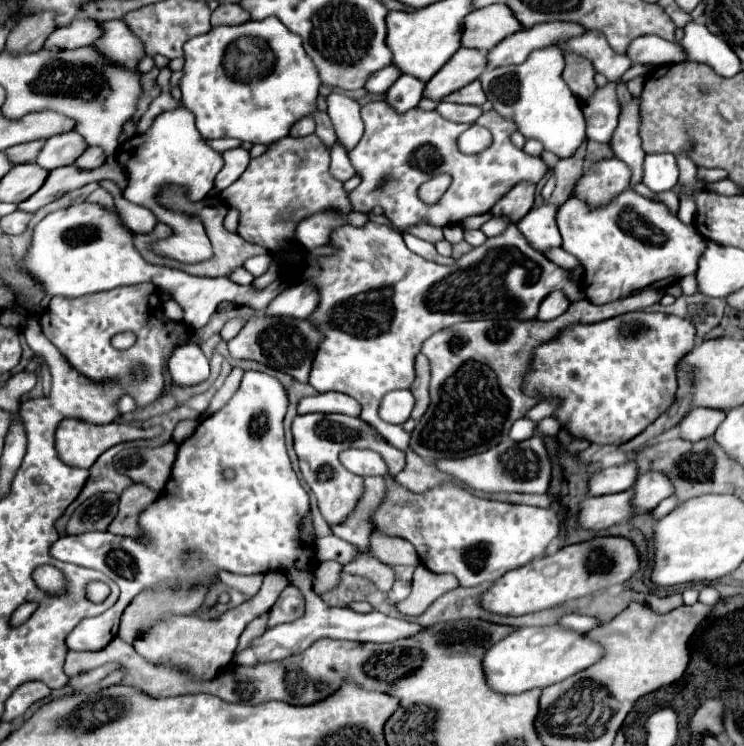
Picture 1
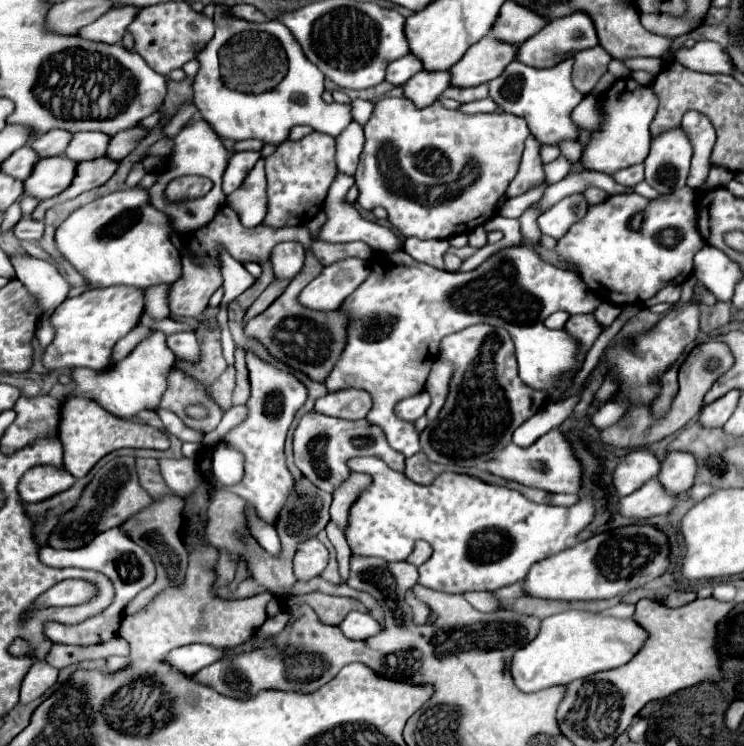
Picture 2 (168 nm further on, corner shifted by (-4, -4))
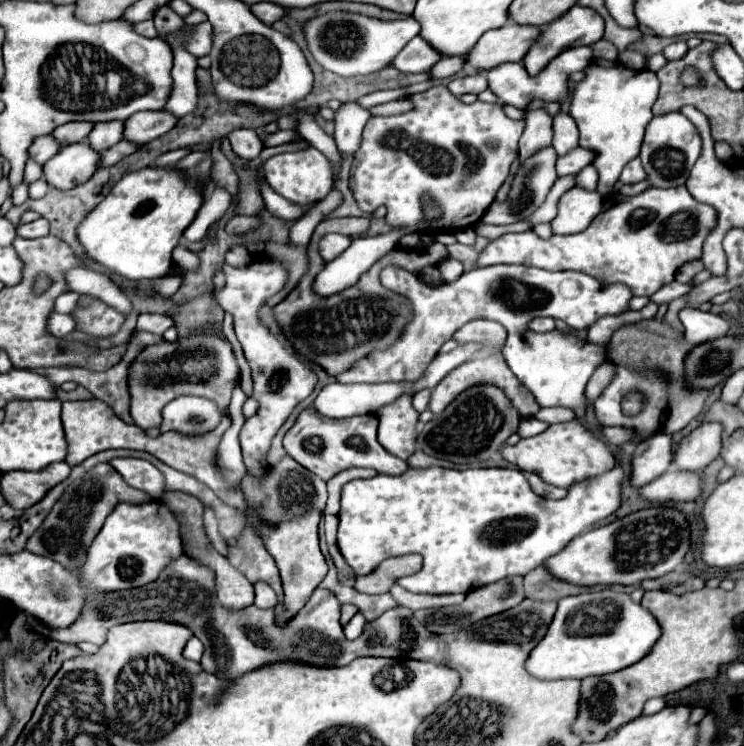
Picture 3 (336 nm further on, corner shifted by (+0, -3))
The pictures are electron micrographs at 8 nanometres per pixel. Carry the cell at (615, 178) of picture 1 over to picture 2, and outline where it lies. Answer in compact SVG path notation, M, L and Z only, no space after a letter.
M636 164L636 166L630 166L626 170L616 172L614 180L622 186L636 186L638 182L644 180L644 164Z

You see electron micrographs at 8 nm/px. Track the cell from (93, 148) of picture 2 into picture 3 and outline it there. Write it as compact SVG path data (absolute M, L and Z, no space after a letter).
M96 123L86 141L94 151L102 153L108 147L116 145L118 141L122 141L122 131L124 123Z

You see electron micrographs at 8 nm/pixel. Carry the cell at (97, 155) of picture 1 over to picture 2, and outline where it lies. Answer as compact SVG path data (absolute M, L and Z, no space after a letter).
M136 124L134 128L128 128L126 132L118 132L118 136L114 136L108 146L108 156L114 160L126 158L140 144L140 140L146 138L146 134L148 130L142 128L140 124Z

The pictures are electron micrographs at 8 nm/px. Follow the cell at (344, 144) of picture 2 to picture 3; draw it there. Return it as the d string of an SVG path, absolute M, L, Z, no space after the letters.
M344 103L336 111L334 139L336 139L340 153L354 155L360 149L362 131L364 131L364 125L368 119L370 119L370 111L358 107L356 103Z

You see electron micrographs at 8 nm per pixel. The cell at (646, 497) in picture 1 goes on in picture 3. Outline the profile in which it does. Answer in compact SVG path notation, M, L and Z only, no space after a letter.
M704 423L690 435L682 437L674 453L674 467L690 473L702 471L712 459L718 457L720 435L722 427L718 427L718 423Z

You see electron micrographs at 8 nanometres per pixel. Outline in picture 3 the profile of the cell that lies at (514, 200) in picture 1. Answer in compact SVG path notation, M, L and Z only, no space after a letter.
M542 109L528 111L526 129L520 139L520 163L524 163L540 149L548 147L550 141L552 141L552 117Z

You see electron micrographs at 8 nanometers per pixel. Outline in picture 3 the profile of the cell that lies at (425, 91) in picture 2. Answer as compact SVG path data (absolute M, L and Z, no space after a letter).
M442 57L428 73L430 79L448 79L464 69L464 57Z

